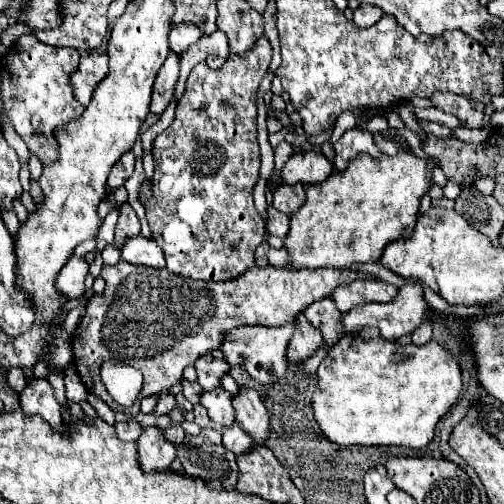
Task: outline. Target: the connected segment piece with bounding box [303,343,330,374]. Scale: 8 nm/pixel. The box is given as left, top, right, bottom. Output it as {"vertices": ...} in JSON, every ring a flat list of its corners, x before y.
{"vertices":[[324,343,316,354,312,355,304,364,304,371,306,373,316,373,318,366,321,364,322,360,327,356,330,346]]}

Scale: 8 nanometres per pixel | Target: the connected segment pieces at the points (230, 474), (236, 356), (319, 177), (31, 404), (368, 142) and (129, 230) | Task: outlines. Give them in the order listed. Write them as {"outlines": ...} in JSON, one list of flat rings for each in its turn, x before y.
{"outlines":[[[202,428,198,436,186,436,182,444,178,444,178,460,182,464,182,470,188,476,198,476,204,480,212,480,212,478,224,478,224,488,232,490,236,486,236,456,232,452,228,452,222,444,222,434,214,428]],[[286,324,282,328,264,328,264,326,248,326,248,328,234,328,230,334,226,334,222,352,224,360,230,366,244,368,258,384,270,384,284,378,288,368,286,348,288,340,292,338,292,332,296,332,296,324]],[[300,150,290,156,290,160,282,168,284,184,320,184,332,174,332,164,326,160,322,152]],[[34,378,32,382,28,382,20,394,20,404,26,414,38,414,44,420,48,420,52,428,64,432,60,404,56,402,52,384,46,378]],[[352,128,352,130,344,132,344,136,334,144,334,152,336,152,336,168,344,170,356,154,366,152,376,158,380,150,378,150,370,132,362,132,362,130]],[[124,204,120,208,120,218,118,218,118,224,116,224,116,242,114,242,114,246,120,248,120,244,126,236,136,236,136,234,140,234,140,220,138,220,136,212,128,204]]]}

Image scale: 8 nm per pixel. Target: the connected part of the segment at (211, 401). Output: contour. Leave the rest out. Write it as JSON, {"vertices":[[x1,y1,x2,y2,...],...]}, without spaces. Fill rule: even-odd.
{"vertices":[[214,388,212,392,200,394,200,404,208,410,208,416,218,426,230,426,234,422,234,408,232,408,232,394,224,388]]}

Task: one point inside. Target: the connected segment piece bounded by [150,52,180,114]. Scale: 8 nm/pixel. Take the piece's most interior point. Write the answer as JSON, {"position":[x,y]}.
{"position":[163,92]}

